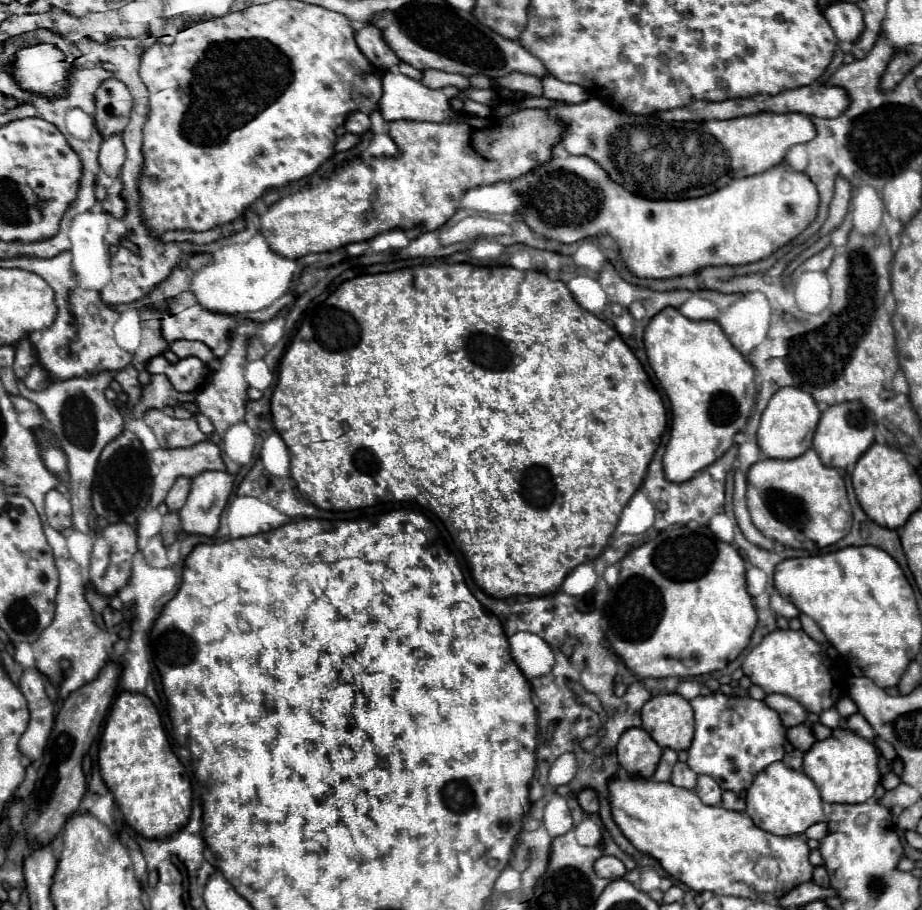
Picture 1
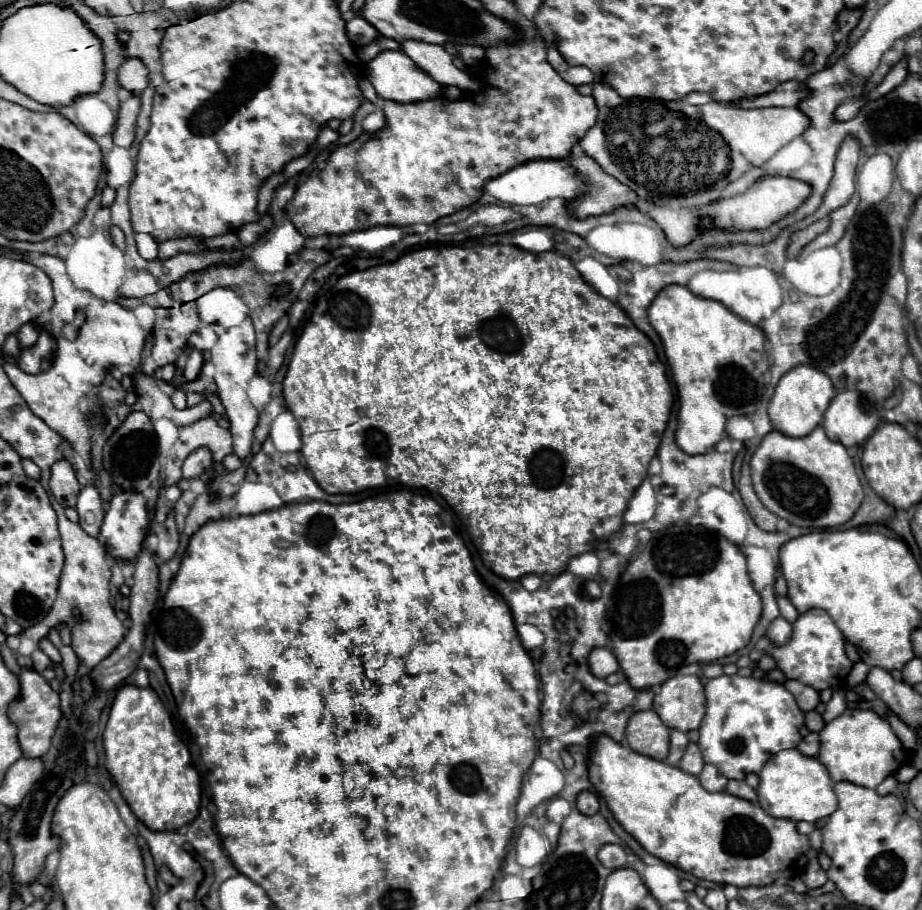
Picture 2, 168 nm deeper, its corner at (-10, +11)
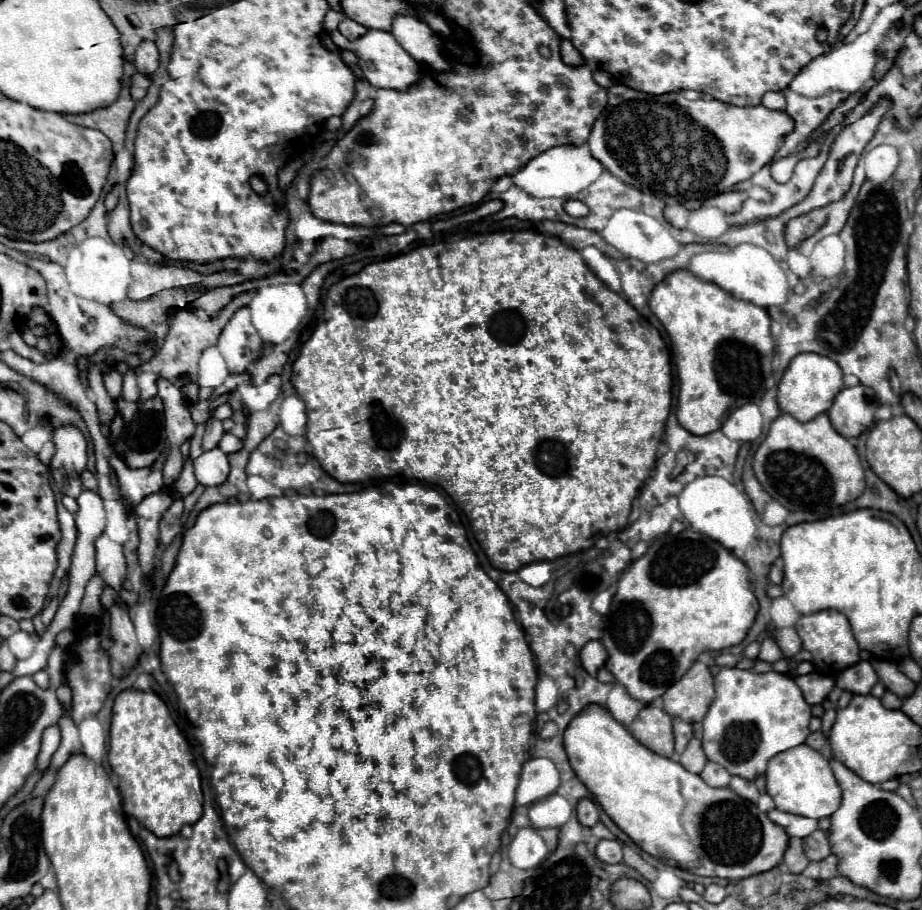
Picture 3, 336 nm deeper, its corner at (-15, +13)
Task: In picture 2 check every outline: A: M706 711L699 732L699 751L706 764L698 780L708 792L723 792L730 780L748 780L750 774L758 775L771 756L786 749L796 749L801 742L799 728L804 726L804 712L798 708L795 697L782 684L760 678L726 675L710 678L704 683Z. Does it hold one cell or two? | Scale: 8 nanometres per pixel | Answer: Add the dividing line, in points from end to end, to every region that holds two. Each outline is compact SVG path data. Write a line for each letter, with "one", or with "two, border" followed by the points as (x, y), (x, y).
A: two, border (706, 764), (712, 763), (727, 779)

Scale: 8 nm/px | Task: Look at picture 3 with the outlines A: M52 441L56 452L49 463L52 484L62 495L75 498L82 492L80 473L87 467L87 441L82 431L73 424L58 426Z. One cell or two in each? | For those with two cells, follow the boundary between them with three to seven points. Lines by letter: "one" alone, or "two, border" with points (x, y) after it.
A: one

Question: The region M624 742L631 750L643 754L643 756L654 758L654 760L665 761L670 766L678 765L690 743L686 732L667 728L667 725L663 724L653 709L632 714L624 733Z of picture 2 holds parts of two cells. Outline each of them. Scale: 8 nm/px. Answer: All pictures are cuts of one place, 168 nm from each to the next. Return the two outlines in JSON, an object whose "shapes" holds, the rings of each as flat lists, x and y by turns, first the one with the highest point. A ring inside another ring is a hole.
{"shapes":[[[653,709,634,712,628,720,624,742,643,756,665,761,670,748,670,729]],[[670,729,670,748,665,762,670,766,678,765,689,743,686,732]]]}

